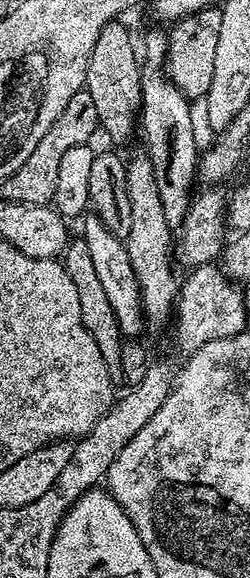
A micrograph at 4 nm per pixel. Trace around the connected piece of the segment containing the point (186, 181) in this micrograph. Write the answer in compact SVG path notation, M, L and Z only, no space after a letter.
M164 30L149 32L143 43L141 39L143 105L139 109L139 123L143 141L147 145L145 152L152 161L153 173L160 189L165 218L172 229L179 229L191 208L193 192L196 190L194 187L199 173L201 146L195 136L195 119L191 116L192 100L183 95L181 89L177 89L177 85L173 85L167 77L165 64L168 38L168 32Z

